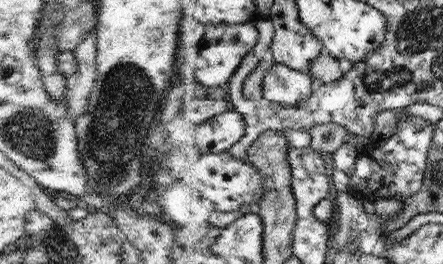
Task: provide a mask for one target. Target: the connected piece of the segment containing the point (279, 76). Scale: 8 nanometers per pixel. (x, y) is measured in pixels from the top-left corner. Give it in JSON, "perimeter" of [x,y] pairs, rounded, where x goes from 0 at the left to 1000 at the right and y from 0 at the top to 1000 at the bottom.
{"perimeter":[[[628,239],[600,284],[596,341],[600,375],[632,390],[641,409],[664,405],[709,360],[709,295],[702,277]]]}

